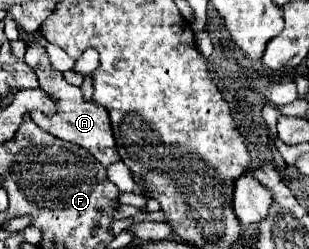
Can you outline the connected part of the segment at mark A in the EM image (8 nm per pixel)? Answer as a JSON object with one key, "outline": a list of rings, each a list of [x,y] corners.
{"outline":[[[39,42],[29,44],[27,52],[25,52],[25,62],[37,72],[39,86],[57,105],[53,116],[45,116],[45,114],[41,114],[41,110],[33,110],[31,112],[33,122],[41,130],[45,130],[45,132],[49,132],[49,134],[53,134],[53,136],[57,136],[57,138],[61,138],[65,142],[73,142],[73,144],[83,146],[85,150],[95,154],[95,158],[103,166],[119,162],[121,158],[119,158],[117,148],[115,148],[115,140],[113,140],[113,132],[111,132],[111,122],[109,122],[109,112],[103,106],[95,104],[95,102],[85,102],[80,87],[67,84],[67,80],[63,78],[63,72],[57,72],[57,70],[51,68],[43,44],[39,44]]]}

